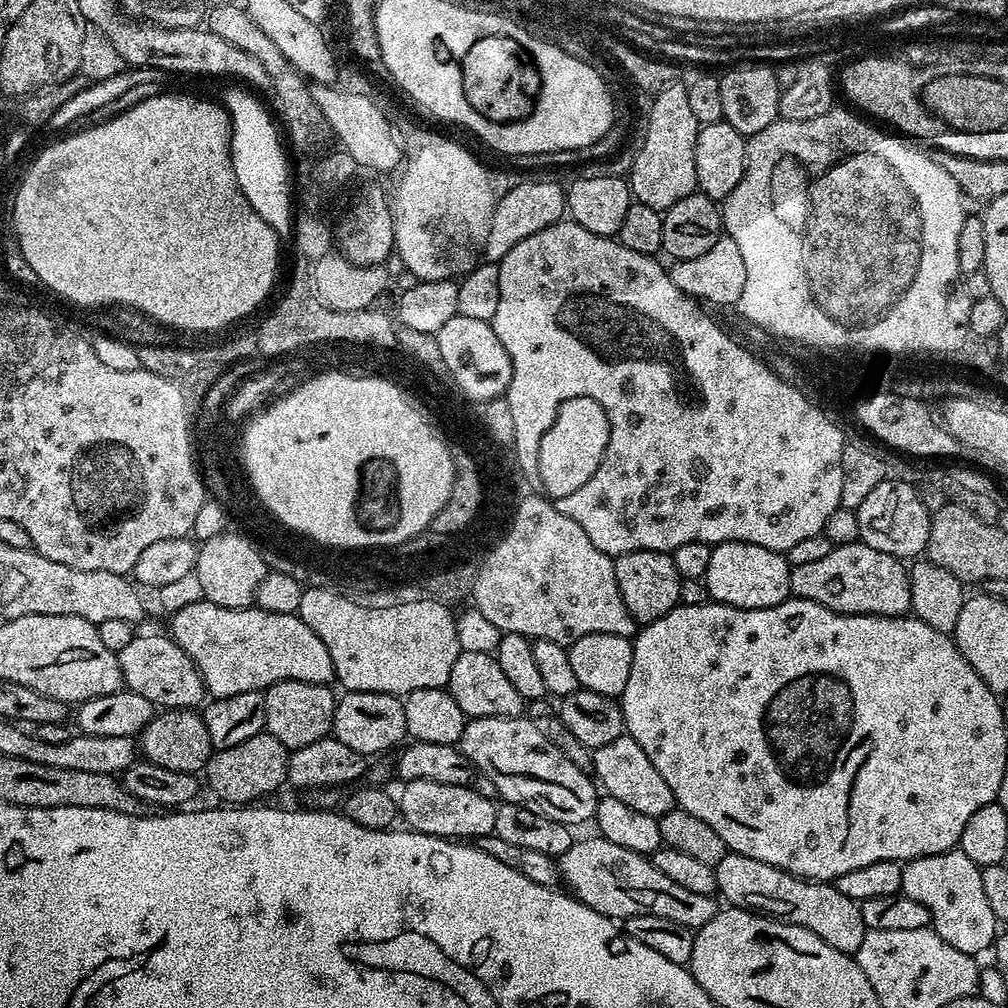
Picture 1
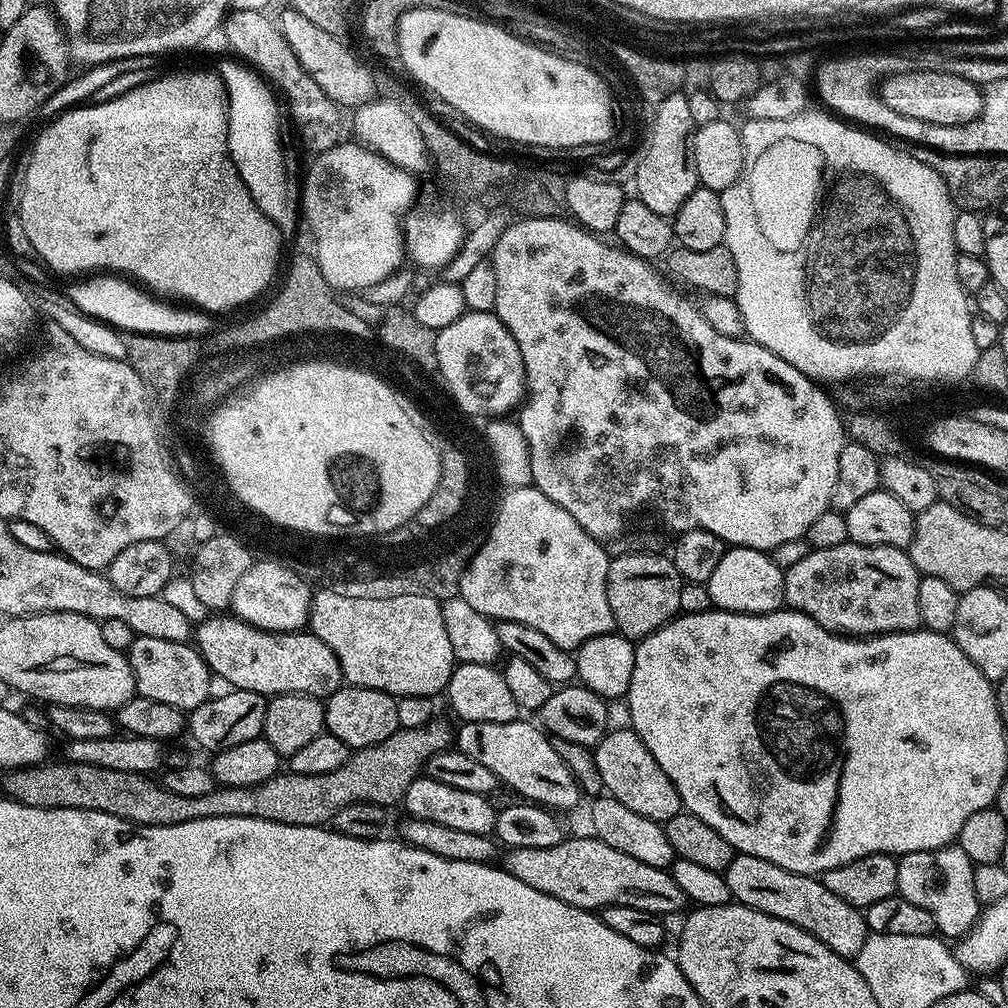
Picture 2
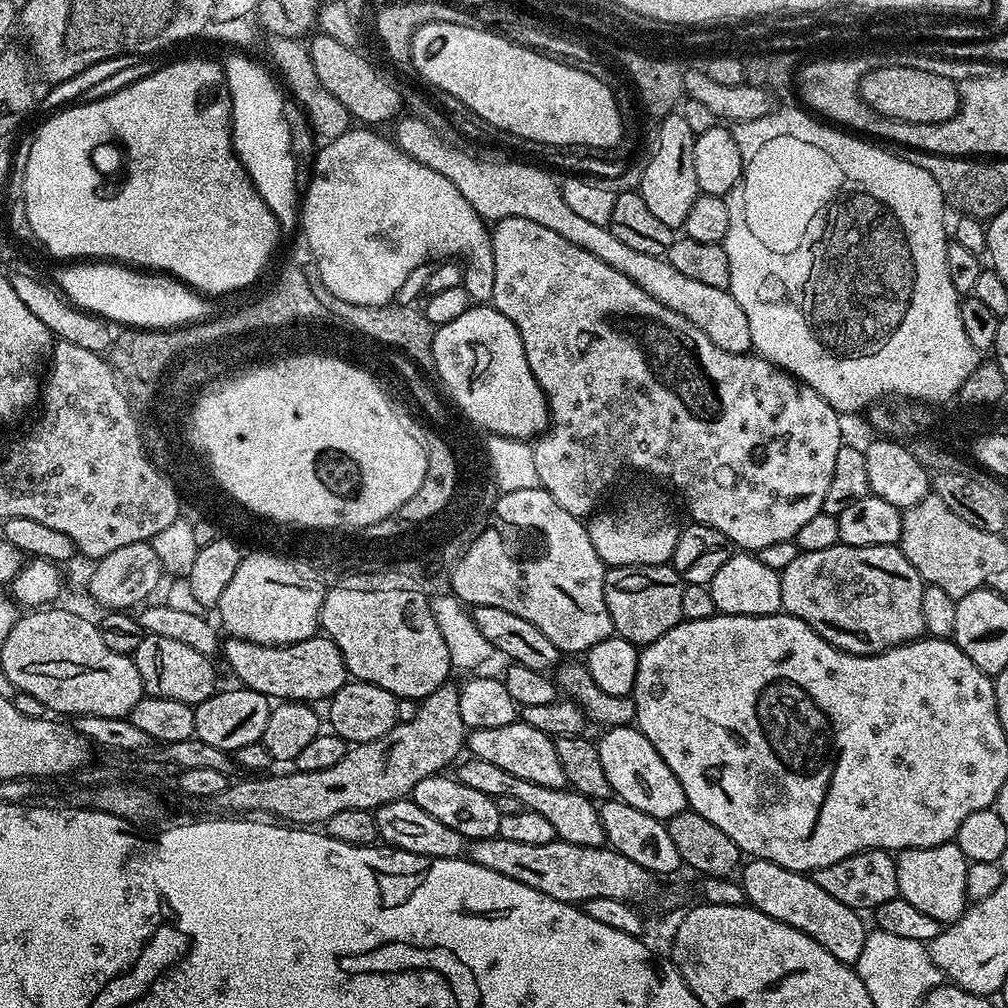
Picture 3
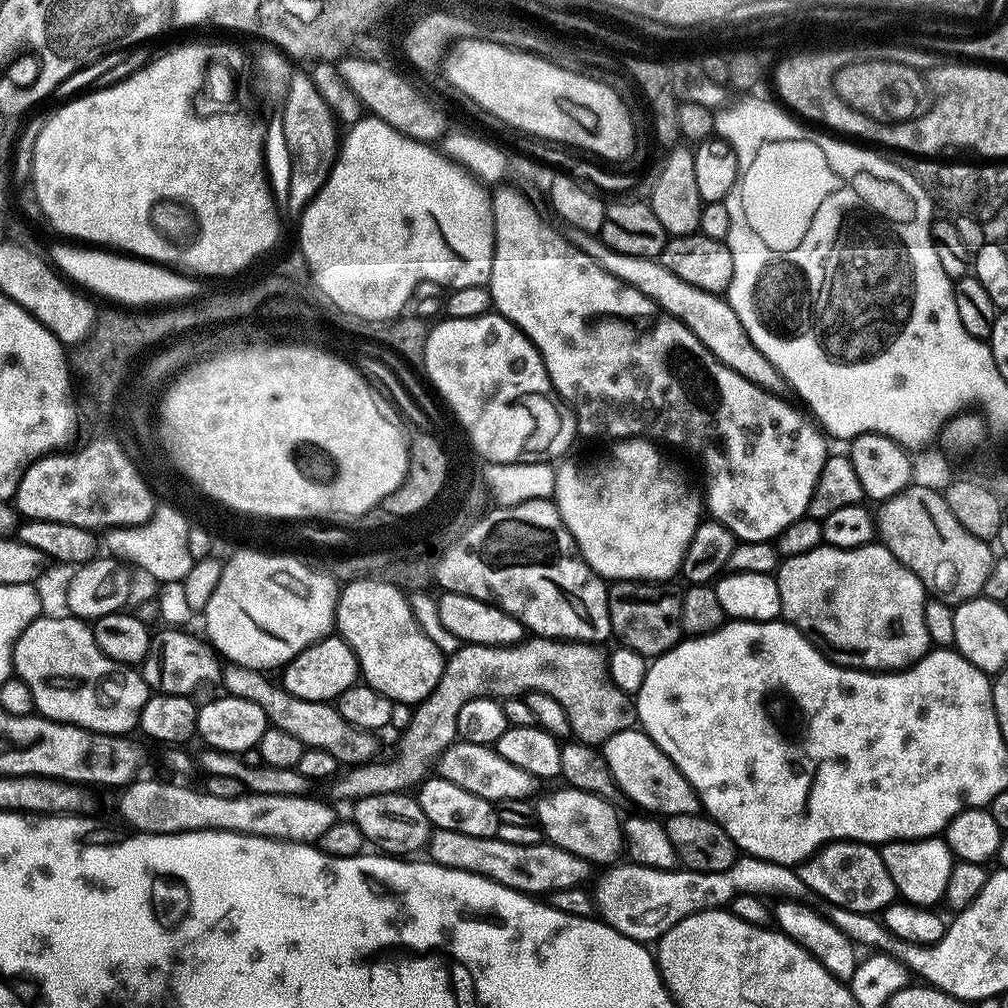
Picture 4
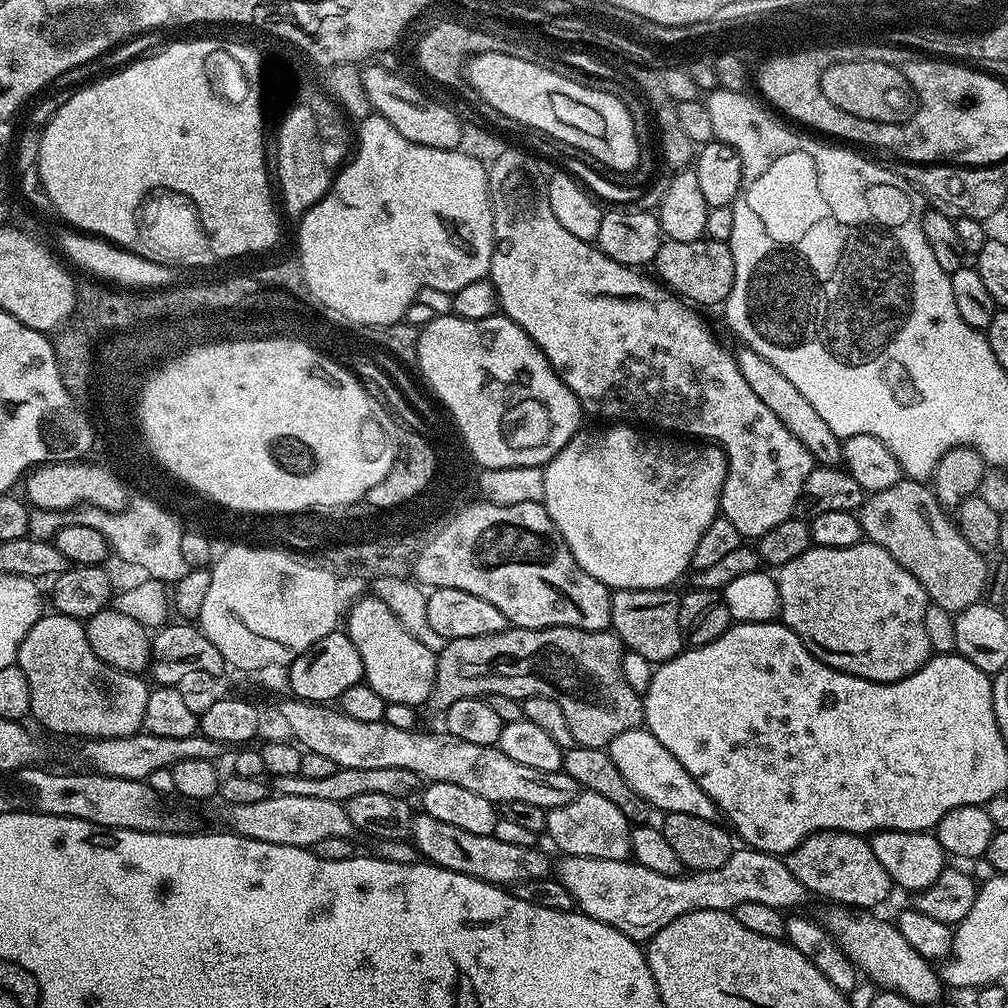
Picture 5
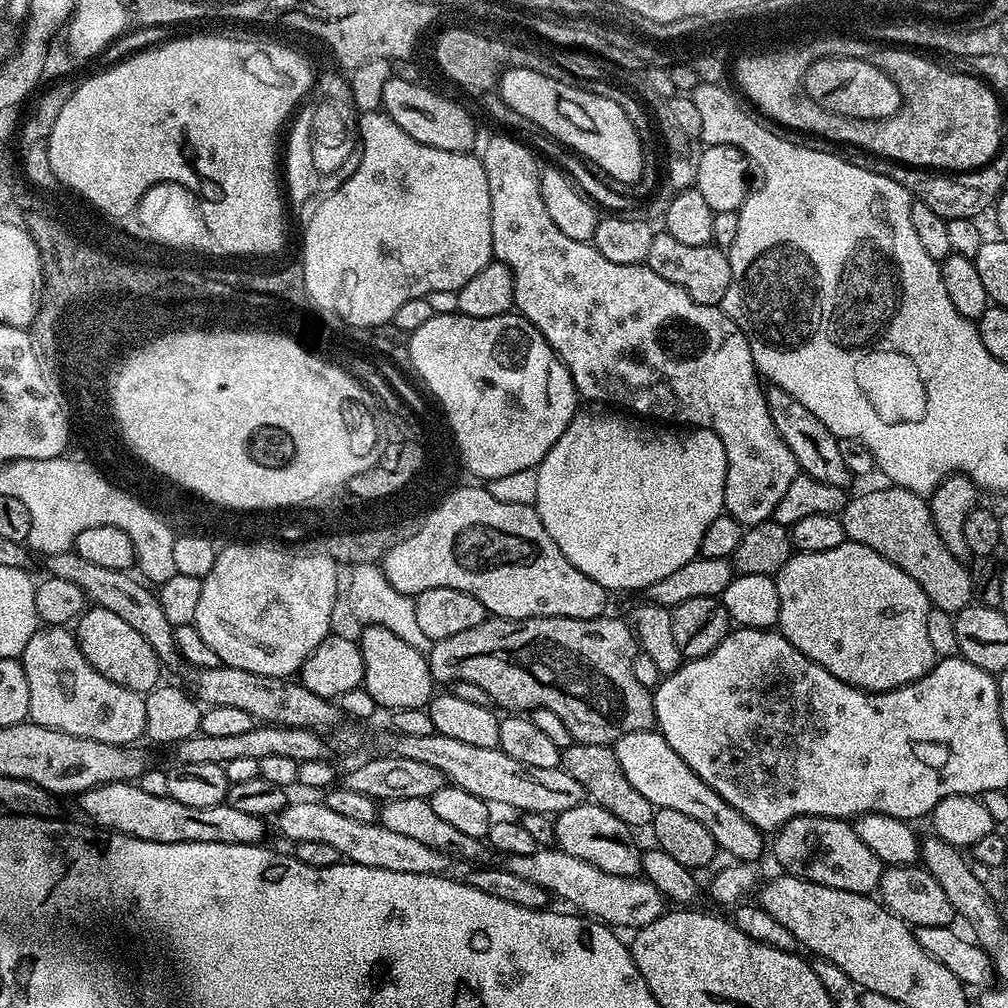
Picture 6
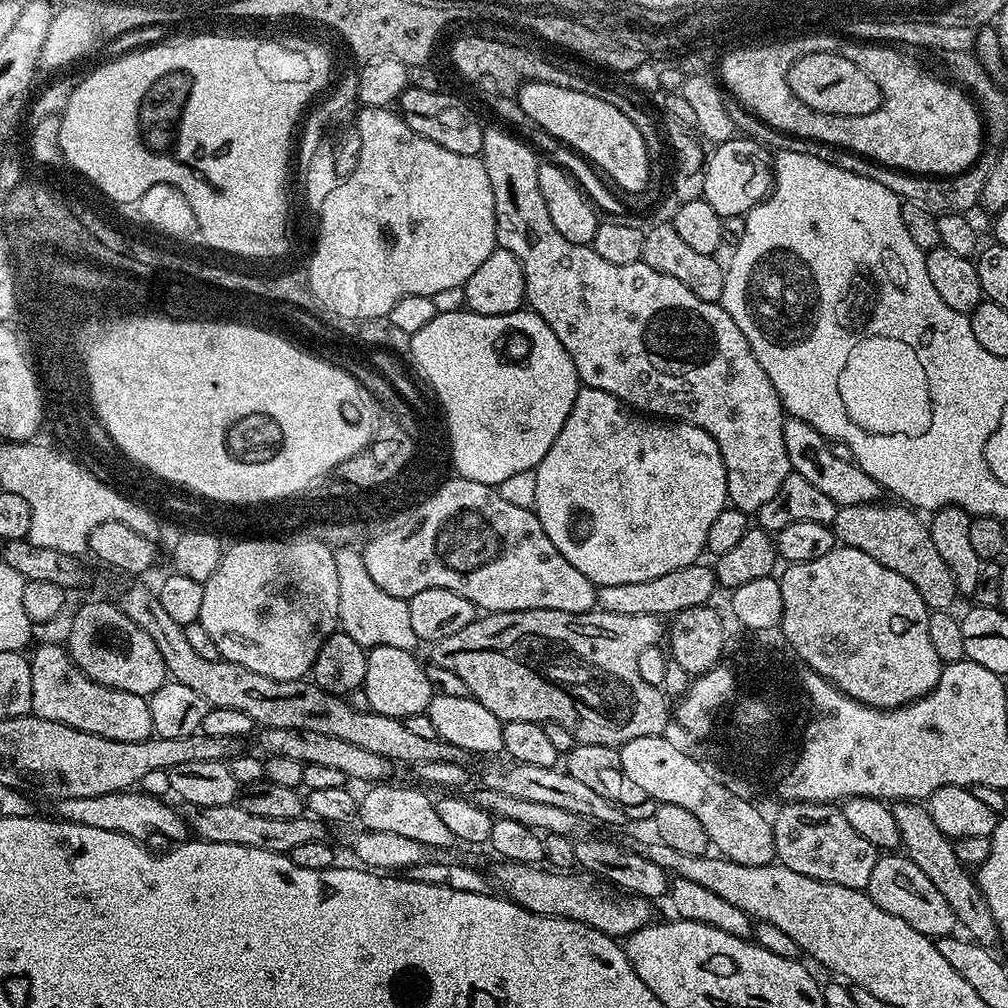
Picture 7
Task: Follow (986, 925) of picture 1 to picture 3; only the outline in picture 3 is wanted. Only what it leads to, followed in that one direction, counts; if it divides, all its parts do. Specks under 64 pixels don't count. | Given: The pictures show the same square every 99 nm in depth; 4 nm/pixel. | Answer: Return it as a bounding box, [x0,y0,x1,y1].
[895,843,969,922]

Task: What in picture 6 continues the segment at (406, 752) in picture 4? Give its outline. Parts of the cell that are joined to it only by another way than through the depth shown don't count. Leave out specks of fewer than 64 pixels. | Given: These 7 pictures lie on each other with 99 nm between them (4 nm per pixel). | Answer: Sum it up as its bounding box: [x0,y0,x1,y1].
[426,614,656,746]

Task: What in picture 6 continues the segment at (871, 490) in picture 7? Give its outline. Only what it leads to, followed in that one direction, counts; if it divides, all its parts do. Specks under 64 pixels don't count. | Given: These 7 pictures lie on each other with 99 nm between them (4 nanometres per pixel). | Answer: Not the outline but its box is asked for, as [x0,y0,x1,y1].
[766,386,854,489]

